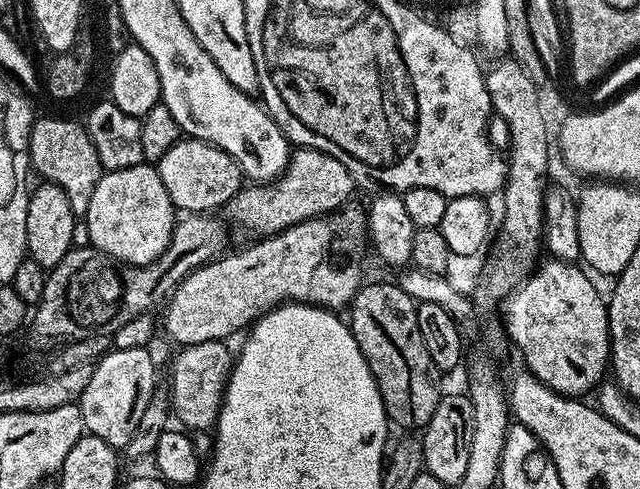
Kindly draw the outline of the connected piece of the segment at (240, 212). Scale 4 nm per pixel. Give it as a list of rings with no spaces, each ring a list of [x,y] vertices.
[[[296,148],[287,160],[287,168],[270,183],[251,183],[225,207],[237,224],[255,235],[280,233],[310,217],[330,215],[348,204],[357,184],[346,170],[345,163],[315,149]]]

